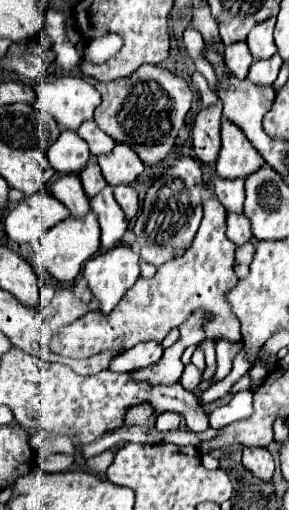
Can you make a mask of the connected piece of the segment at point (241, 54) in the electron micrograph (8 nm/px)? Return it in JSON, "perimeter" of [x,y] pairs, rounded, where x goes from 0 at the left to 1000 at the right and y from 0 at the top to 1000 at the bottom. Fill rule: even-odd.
{"perimeter":[[[827,80],[813,88],[779,92],[772,112],[779,112],[779,127],[792,131],[792,139],[820,155],[848,155],[855,151],[855,139],[862,139],[862,131],[875,124],[875,108],[869,108],[869,100],[862,100],[848,80]]]}

